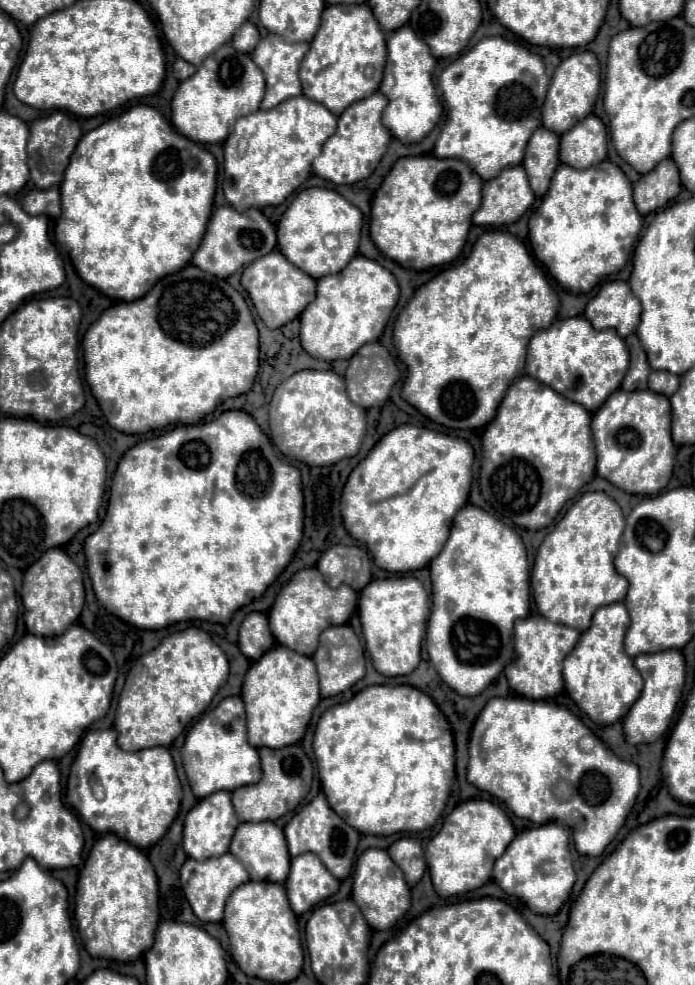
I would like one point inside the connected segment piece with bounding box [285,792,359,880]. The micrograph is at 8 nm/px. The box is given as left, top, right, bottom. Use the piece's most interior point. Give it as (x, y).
(317, 829)

